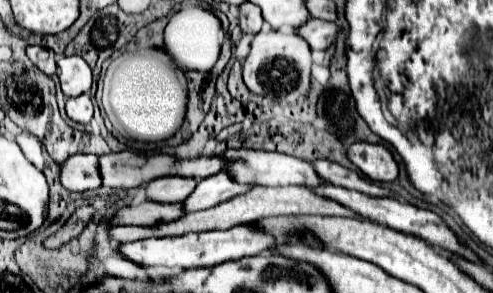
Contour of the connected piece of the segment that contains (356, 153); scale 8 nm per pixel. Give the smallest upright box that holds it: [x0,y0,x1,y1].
[347,141,399,183]

